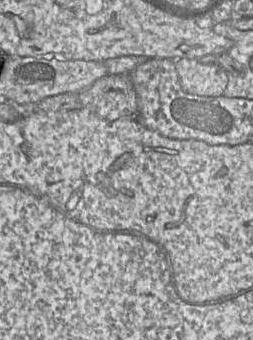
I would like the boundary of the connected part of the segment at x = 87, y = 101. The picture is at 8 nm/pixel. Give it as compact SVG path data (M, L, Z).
M129 74L106 75L79 93L81 108L87 108L99 117L114 121L135 117L138 111L137 94Z

